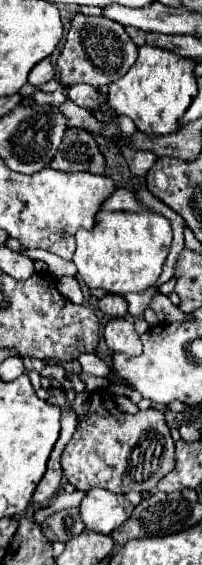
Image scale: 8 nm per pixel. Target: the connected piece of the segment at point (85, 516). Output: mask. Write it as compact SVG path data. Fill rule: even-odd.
M94 487L88 489L80 503L80 519L88 531L110 535L118 529L134 511L134 505L108 489Z

